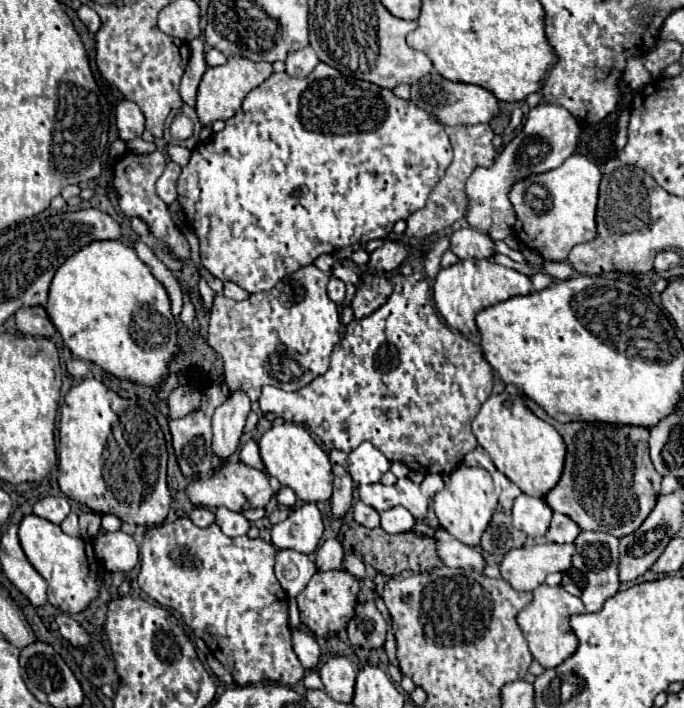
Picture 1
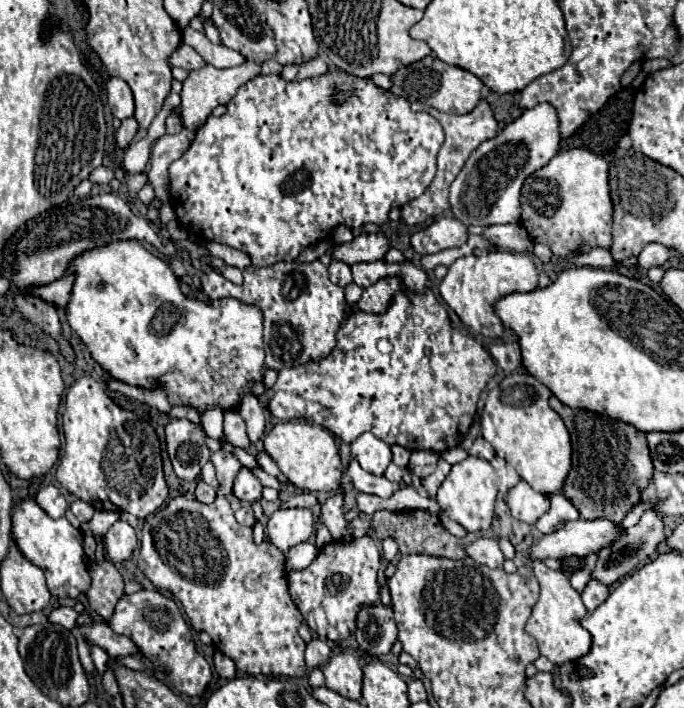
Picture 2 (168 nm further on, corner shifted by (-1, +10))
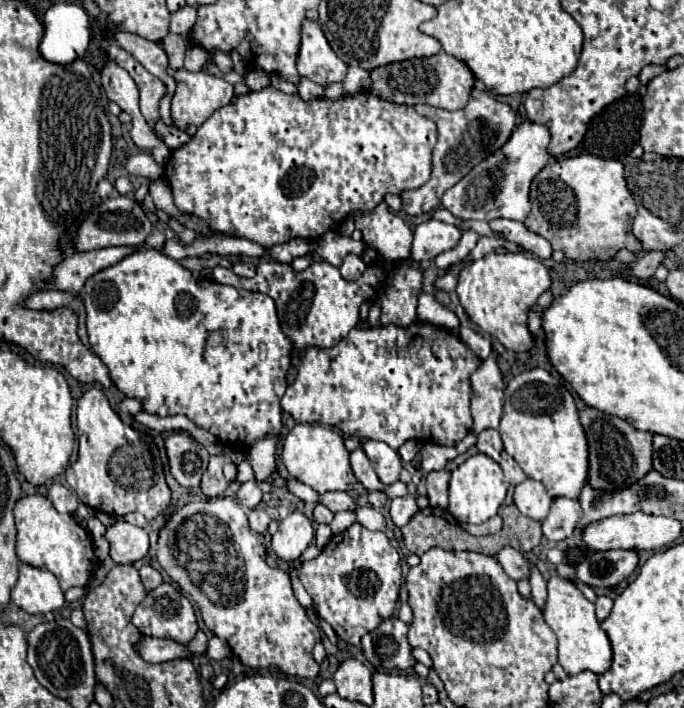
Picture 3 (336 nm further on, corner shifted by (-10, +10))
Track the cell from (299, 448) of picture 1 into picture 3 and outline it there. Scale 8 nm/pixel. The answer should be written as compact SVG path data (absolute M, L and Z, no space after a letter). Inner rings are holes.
M297 424L283 442L281 460L289 472L289 476L297 478L299 482L311 486L317 492L333 492L333 490L351 490L357 482L351 464L349 464L349 450L343 444L341 434L335 428L321 426L321 424Z

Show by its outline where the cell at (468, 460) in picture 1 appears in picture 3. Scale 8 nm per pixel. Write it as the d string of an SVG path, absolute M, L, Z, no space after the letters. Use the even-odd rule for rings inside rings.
M483 430L479 436L477 436L477 450L487 454L489 458L493 460L501 460L501 452L503 452L503 442L501 442L501 436L497 430Z

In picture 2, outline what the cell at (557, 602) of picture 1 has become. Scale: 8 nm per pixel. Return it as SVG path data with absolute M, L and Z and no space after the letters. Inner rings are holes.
M540 560L532 562L532 570L540 582L540 598L532 608L532 616L526 624L526 632L536 638L540 654L546 656L556 666L586 656L592 646L592 636L588 630L580 626L580 620L586 616L586 608L582 604L580 594L570 586L568 578L560 570L550 570Z

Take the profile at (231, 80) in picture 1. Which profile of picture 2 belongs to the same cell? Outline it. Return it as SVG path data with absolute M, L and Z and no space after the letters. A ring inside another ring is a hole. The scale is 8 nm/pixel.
M246 60L244 64L240 66L234 66L234 68L224 68L224 70L218 70L214 66L206 66L202 70L194 70L188 74L188 78L182 82L182 92L180 92L180 118L182 118L182 126L188 128L188 130L198 130L206 118L212 114L212 110L220 104L228 104L234 96L236 96L236 90L246 84L248 80L256 78L260 74L260 66L252 60Z

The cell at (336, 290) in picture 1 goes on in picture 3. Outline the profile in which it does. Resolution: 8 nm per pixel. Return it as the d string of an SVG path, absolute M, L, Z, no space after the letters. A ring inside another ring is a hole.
M349 254L345 260L343 260L343 264L339 266L339 270L341 270L341 276L345 278L345 280L357 280L363 272L365 272L365 262L359 258L359 256L353 256L353 254Z

